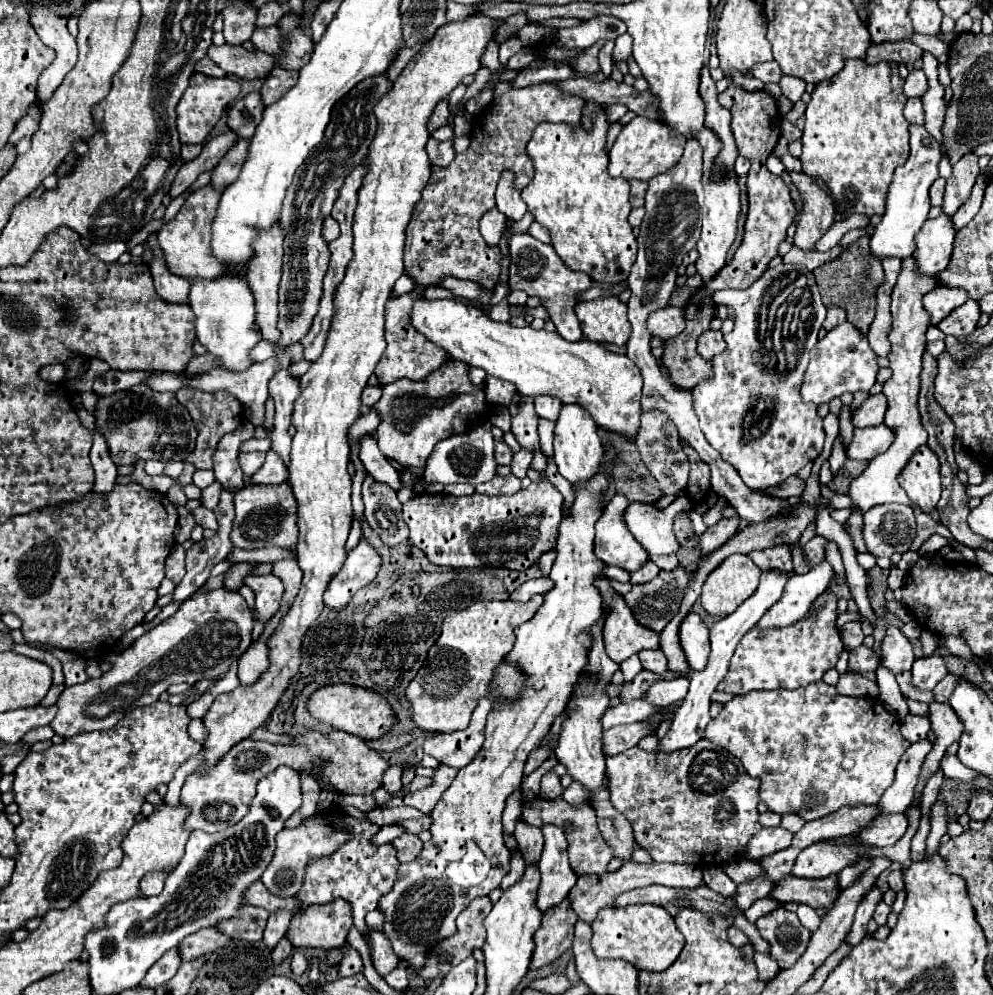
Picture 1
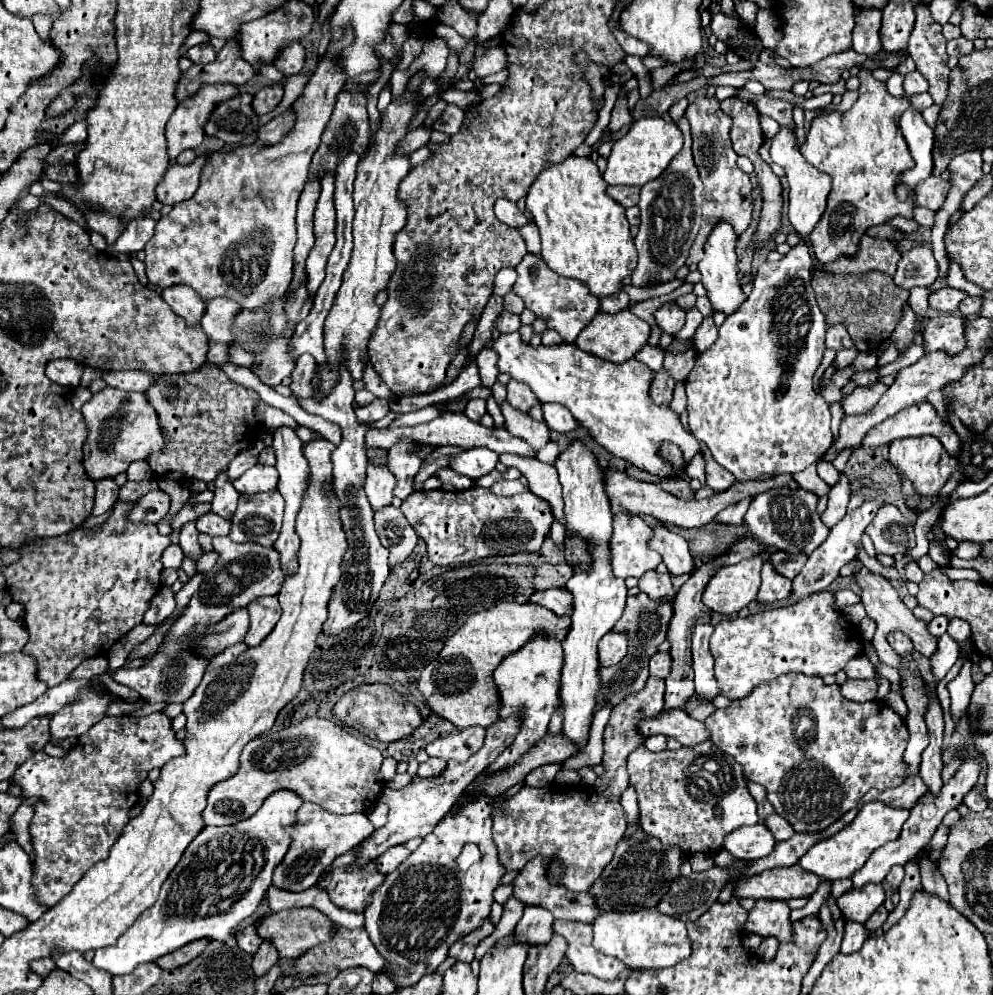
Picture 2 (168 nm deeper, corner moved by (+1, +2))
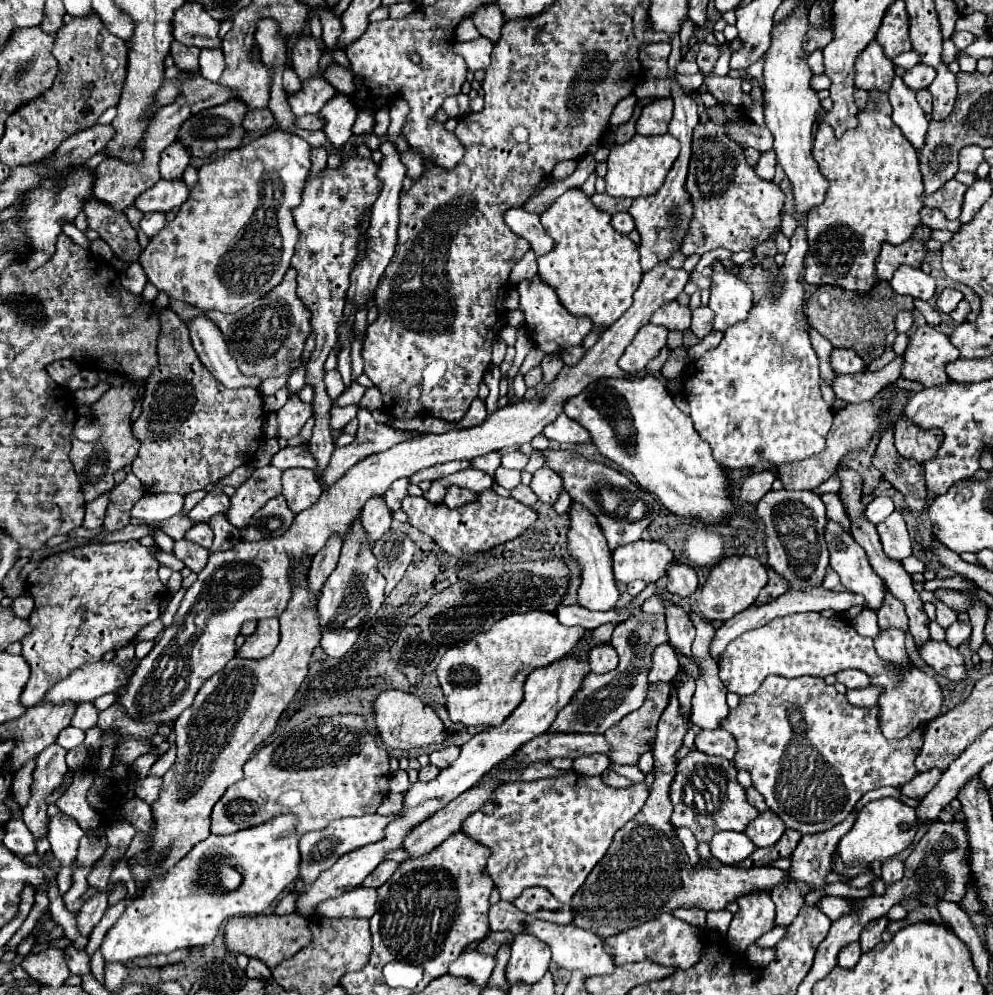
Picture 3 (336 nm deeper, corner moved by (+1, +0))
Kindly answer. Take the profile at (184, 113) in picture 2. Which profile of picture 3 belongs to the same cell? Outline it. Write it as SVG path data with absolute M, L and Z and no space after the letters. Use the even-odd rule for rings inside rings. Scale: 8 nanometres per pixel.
M179 142L167 146L161 154L161 178L163 180L181 180L185 168L189 166L189 152Z

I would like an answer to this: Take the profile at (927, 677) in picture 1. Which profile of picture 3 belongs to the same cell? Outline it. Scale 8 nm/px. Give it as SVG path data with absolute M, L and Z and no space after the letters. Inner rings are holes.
M953 622L949 628L947 628L947 644L957 648L963 640L967 640L971 636L971 624L969 622Z

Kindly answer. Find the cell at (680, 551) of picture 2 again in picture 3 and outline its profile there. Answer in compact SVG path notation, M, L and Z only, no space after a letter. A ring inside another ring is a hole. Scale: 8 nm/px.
M671 564L667 570L667 592L677 594L681 598L689 598L699 586L697 574L693 568L683 564Z

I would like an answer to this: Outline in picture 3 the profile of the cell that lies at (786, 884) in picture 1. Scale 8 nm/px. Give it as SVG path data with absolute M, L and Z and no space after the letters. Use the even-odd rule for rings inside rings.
M673 688L673 696L669 700L669 706L665 708L665 712L659 720L659 726L657 726L657 740L655 740L655 746L653 746L655 780L651 784L649 800L645 802L641 812L625 828L621 828L615 834L613 844L607 850L607 854L591 870L591 874L587 876L581 890L577 890L577 894L573 896L571 910L573 910L573 924L575 926L585 928L585 930L589 930L593 934L599 934L603 938L609 938L613 934L621 934L621 932L625 932L633 926L649 922L653 918L659 918L661 912L673 912L681 906L701 906L707 912L709 910L723 910L727 906L727 902L733 902L747 892L771 890L773 886L777 886L777 884L781 884L789 878L787 872L777 870L777 868L769 868L769 866L765 866L765 868L739 868L739 866L727 866L727 864L719 862L717 858L709 858L709 860L701 858L697 864L689 862L689 856L685 854L683 844L677 838L677 832L671 824L673 804L669 800L669 786L675 778L675 768L677 768L675 754L683 746L683 736L685 736L689 726L691 726L689 718L679 714L679 702L675 698L675 688Z

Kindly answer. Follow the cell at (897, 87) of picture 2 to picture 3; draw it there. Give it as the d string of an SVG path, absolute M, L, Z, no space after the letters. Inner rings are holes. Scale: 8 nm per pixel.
M895 78L893 86L889 90L889 102L893 108L893 114L891 114L893 122L901 128L903 136L919 152L925 144L925 134L927 134L929 122L915 98L915 90L909 90L909 86L905 86L903 78Z

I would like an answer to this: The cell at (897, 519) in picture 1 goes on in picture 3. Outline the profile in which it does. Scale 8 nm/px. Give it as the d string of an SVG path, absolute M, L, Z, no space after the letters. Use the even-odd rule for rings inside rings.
M893 512L885 522L877 524L877 532L881 536L883 550L893 560L903 560L911 556L911 538L905 526L901 512Z

